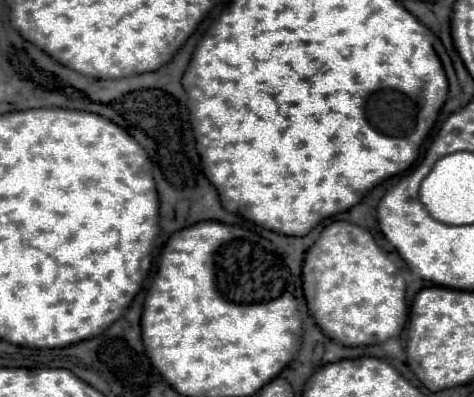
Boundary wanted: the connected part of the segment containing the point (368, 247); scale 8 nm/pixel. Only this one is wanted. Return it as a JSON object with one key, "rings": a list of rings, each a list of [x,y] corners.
{"rings":[[[334,221],[324,227],[318,241],[308,249],[302,265],[310,315],[318,327],[340,345],[384,343],[394,337],[406,321],[406,283],[402,277],[394,277],[396,273],[396,265],[368,231],[348,221]]]}

